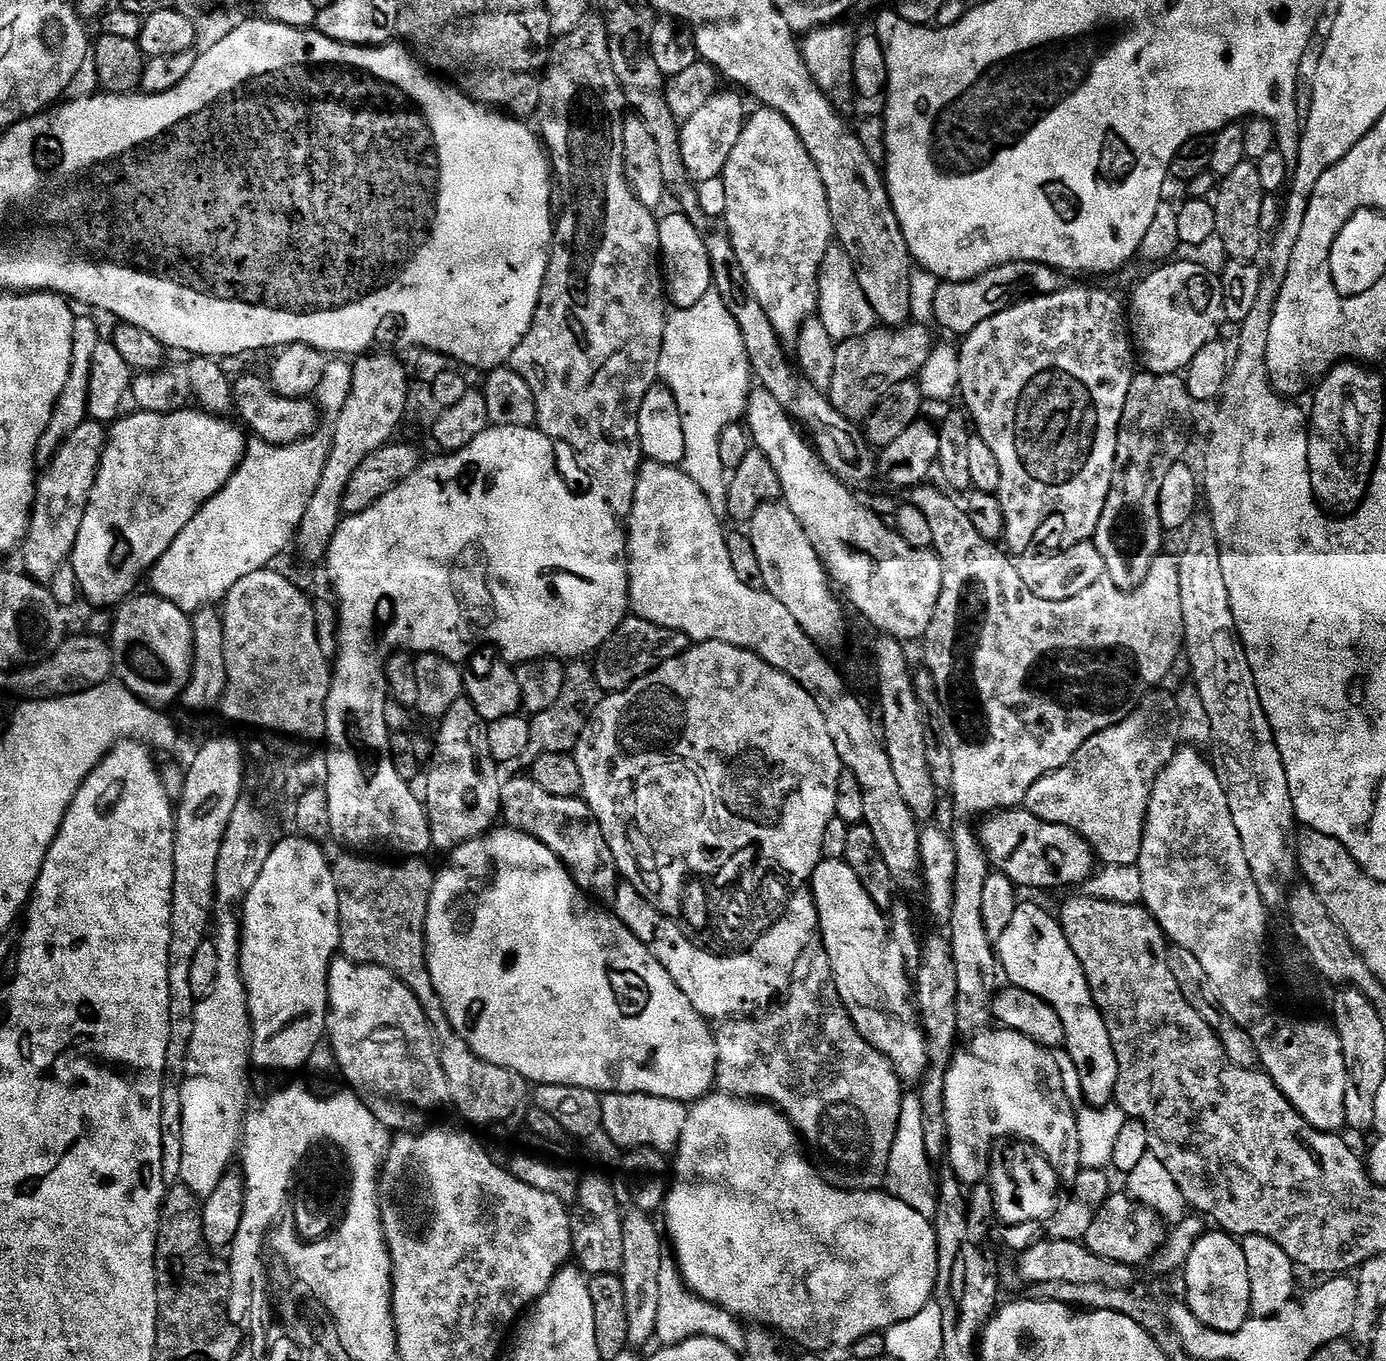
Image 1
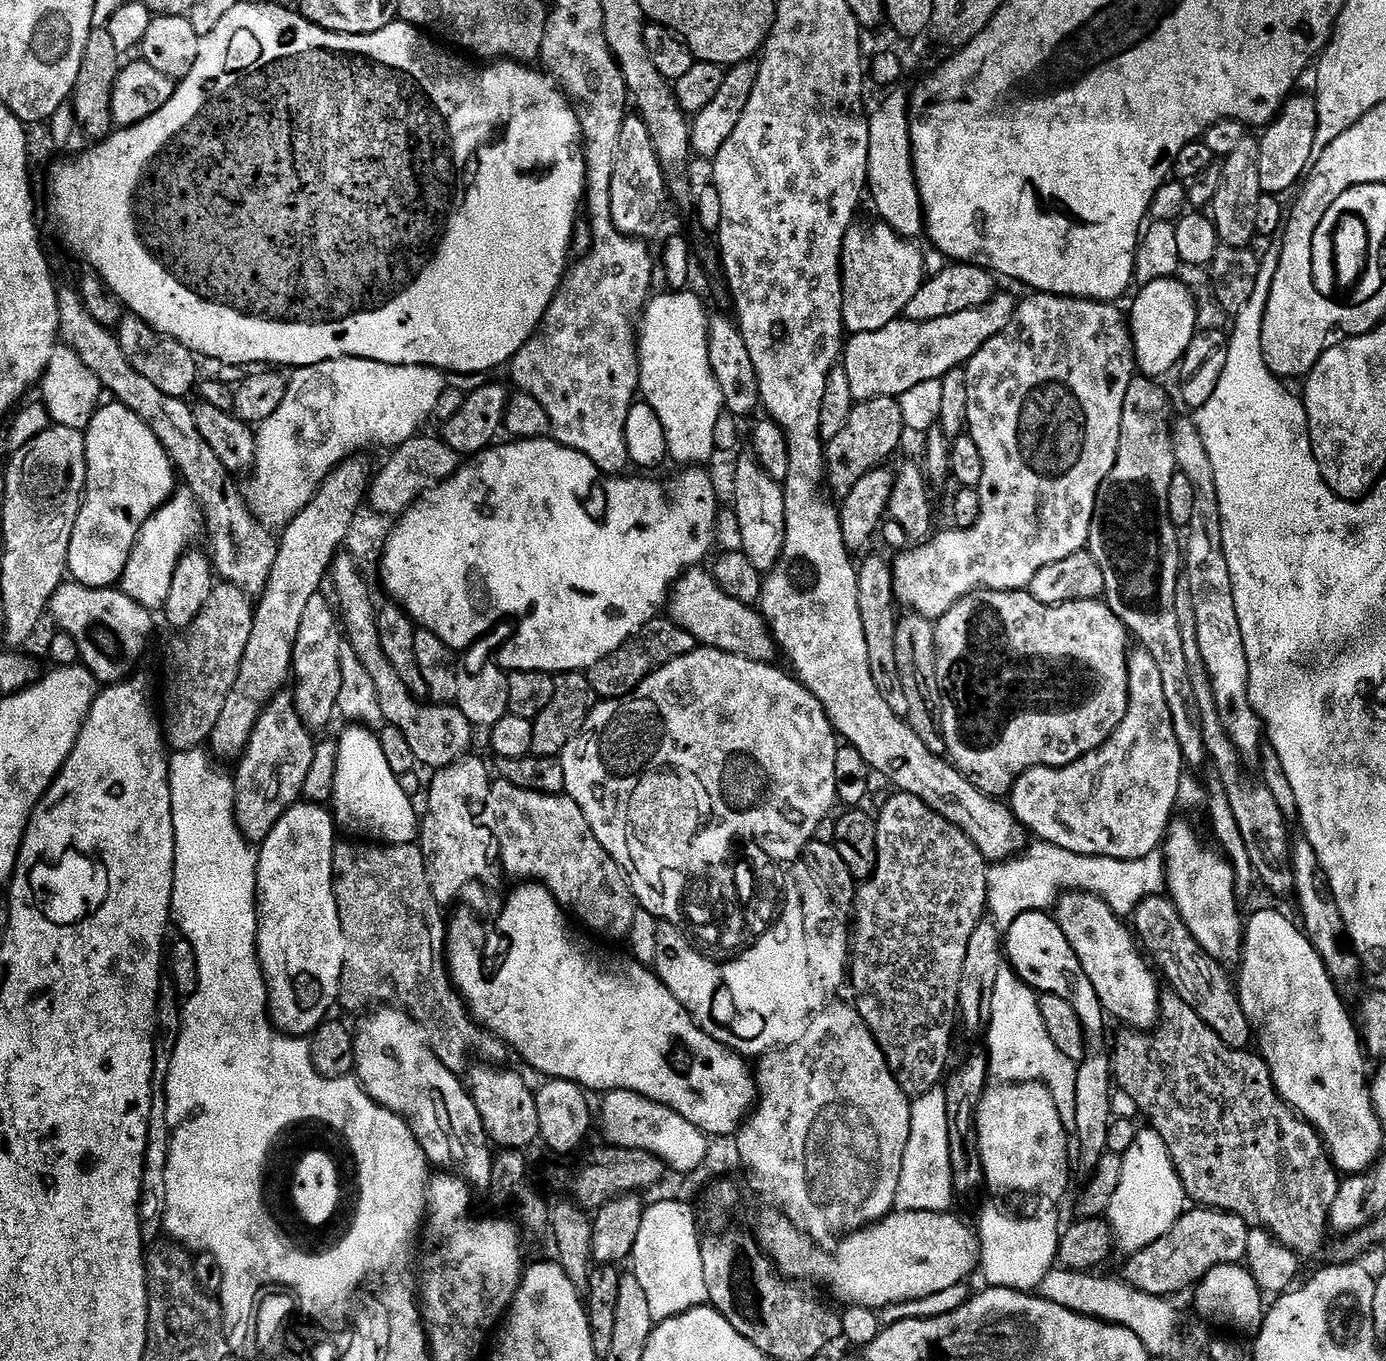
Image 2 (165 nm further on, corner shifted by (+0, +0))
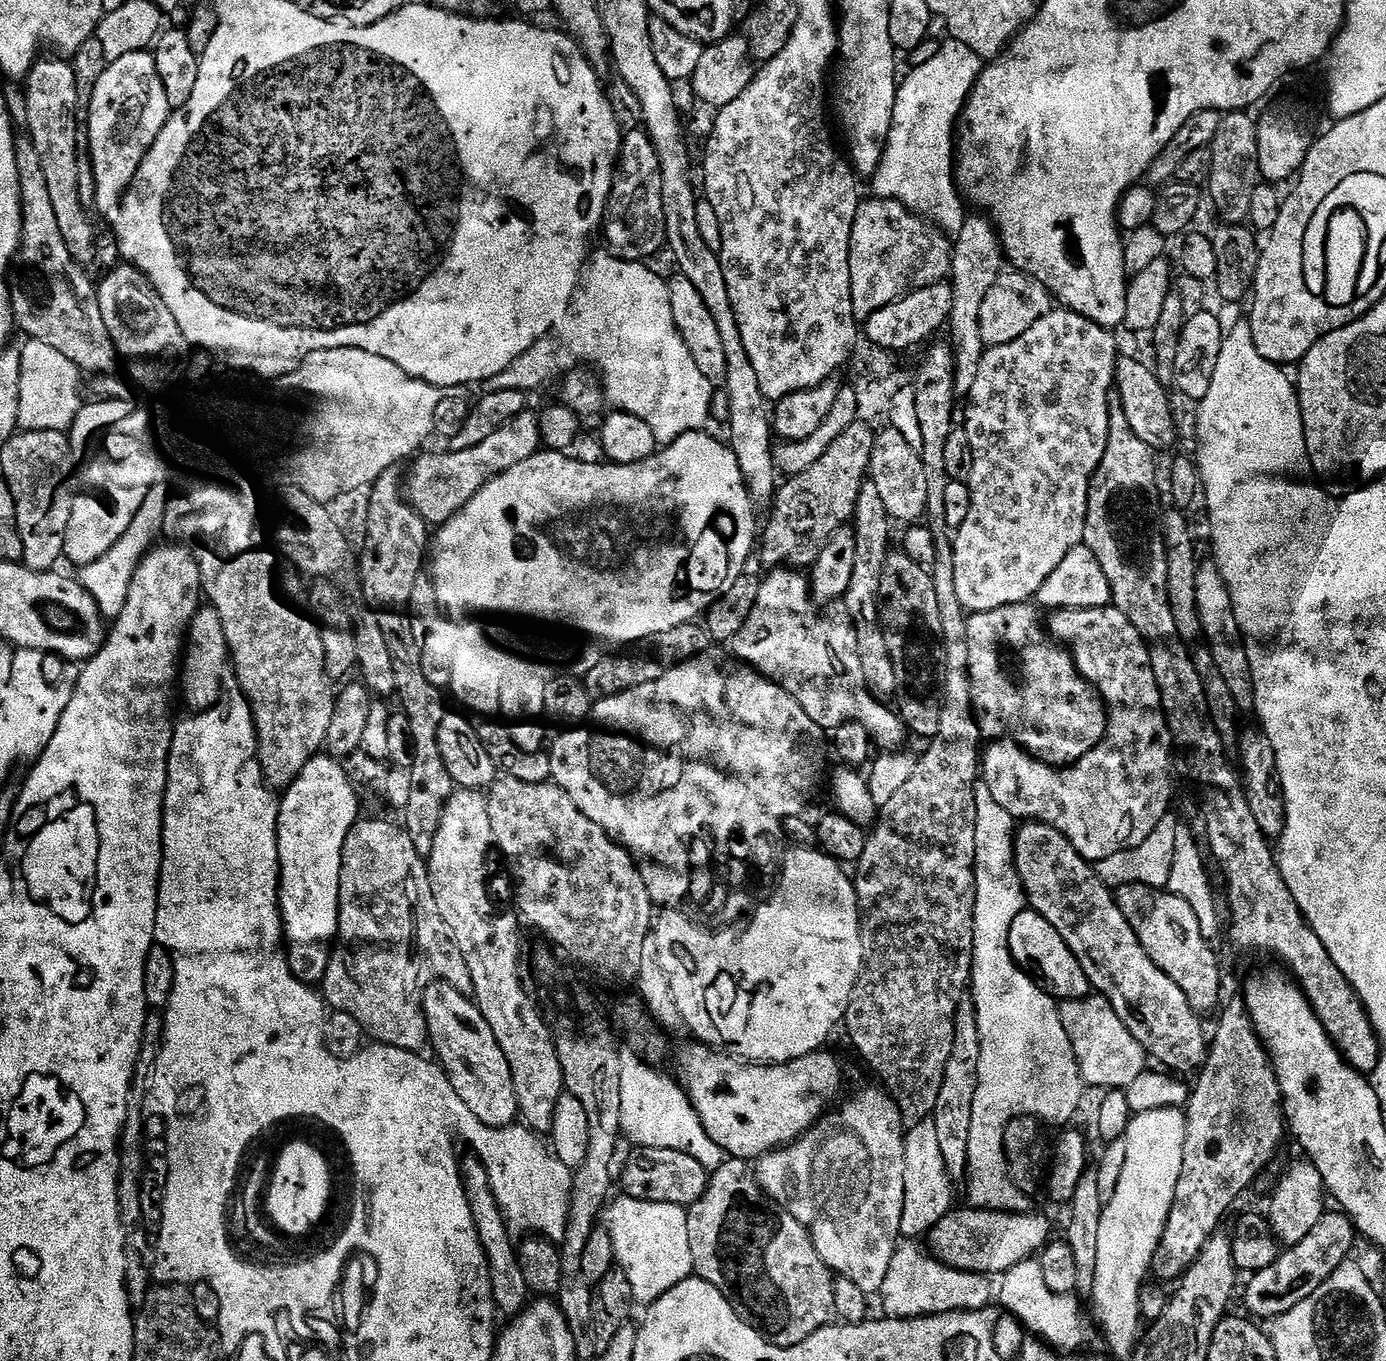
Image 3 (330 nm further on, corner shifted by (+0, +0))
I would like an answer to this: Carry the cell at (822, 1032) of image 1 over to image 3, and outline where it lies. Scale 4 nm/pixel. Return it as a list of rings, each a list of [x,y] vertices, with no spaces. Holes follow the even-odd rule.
[[[875,1087],[868,1088],[865,1092],[856,1092],[844,1105],[841,1103],[835,1110],[825,1112],[817,1120],[816,1125],[802,1133],[794,1143],[785,1144],[784,1147],[776,1149],[775,1152],[768,1152],[765,1156],[759,1157],[754,1168],[760,1189],[766,1193],[769,1200],[779,1208],[784,1208],[790,1214],[794,1214],[794,1218],[798,1218],[798,1222],[802,1222],[804,1229],[811,1234],[814,1246],[818,1250],[822,1262],[826,1262],[829,1272],[854,1282],[854,1286],[858,1286],[858,1290],[869,1294],[879,1293],[880,1288],[886,1282],[886,1270],[890,1270],[890,1258],[896,1252],[898,1241],[901,1239],[900,1223],[902,1222],[902,1206],[904,1205],[903,1148],[906,1125],[900,1116],[898,1106],[892,1101],[887,1091],[883,1087]]]

